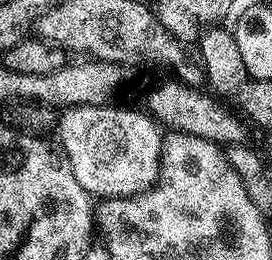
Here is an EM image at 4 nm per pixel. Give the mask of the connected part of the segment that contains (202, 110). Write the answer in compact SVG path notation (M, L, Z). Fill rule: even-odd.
M176 78L168 79L162 84L155 85L145 100L146 105L144 107L158 125L188 136L209 140L218 146L240 144L246 139L242 126L237 122L238 117L236 115L234 115L235 117L231 116L220 105L222 103L214 100L208 91L192 88L190 84L183 84Z

